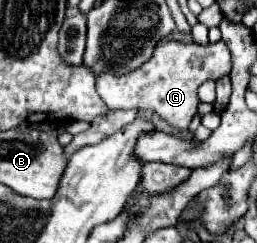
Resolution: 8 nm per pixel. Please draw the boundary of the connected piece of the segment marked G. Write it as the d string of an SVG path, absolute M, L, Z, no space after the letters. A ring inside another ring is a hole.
M223 41L213 43L213 45L181 45L181 43L161 43L153 57L143 63L139 67L139 71L131 71L125 75L113 75L111 71L101 71L97 77L97 93L99 97L105 101L105 105L109 109L153 109L161 119L165 119L169 125L179 127L179 129L187 129L195 111L197 111L197 89L199 85L207 83L207 81L217 81L225 75L229 75L231 71L231 53L227 49L227 45Z

